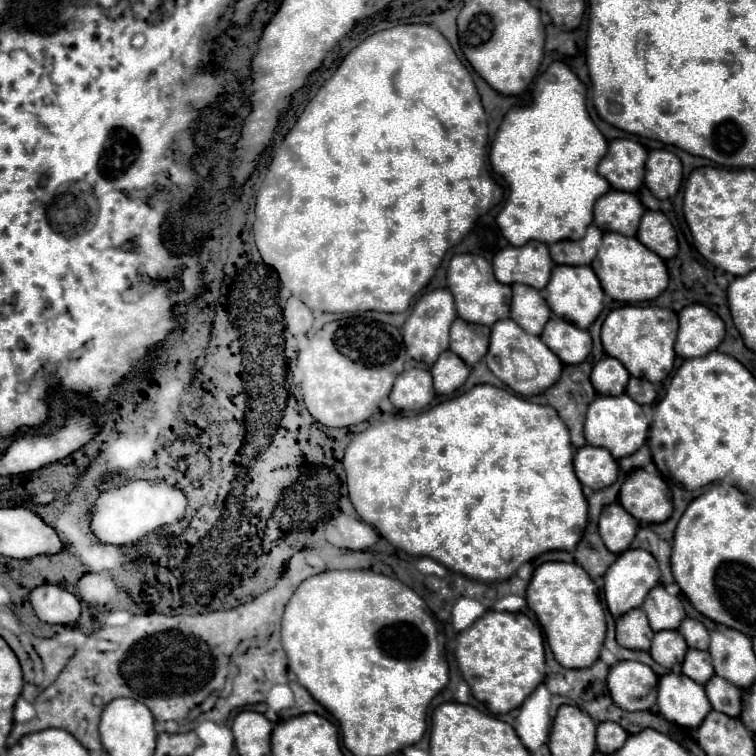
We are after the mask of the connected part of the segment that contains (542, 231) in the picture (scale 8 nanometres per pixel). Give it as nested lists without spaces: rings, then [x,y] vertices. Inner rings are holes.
[[[554,61],[534,83],[532,99],[526,105],[512,107],[506,115],[502,125],[496,131],[490,149],[490,165],[492,169],[502,175],[510,187],[508,199],[504,209],[498,213],[496,223],[502,235],[514,245],[522,247],[526,241],[542,241],[542,243],[556,243],[576,235],[592,223],[592,207],[596,199],[610,191],[608,181],[598,175],[596,167],[600,159],[608,151],[608,141],[592,123],[586,111],[586,87],[576,77],[576,73],[562,61]]]

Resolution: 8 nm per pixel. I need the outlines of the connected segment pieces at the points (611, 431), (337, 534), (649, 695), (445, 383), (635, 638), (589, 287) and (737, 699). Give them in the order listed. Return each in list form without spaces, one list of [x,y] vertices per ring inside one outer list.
[[[626,393],[618,395],[618,397],[608,397],[608,395],[598,395],[586,413],[586,423],[584,423],[584,435],[588,445],[596,445],[596,447],[604,447],[610,451],[610,455],[614,459],[622,459],[628,457],[632,453],[636,453],[648,439],[648,419],[642,413],[642,407]]]
[[[338,515],[336,519],[332,519],[324,535],[328,543],[350,551],[368,549],[378,541],[378,533],[372,525],[350,515]]]
[[[618,661],[610,667],[608,689],[612,701],[624,711],[648,711],[656,705],[658,677],[638,661]]]
[[[444,351],[438,361],[430,367],[434,377],[434,389],[440,395],[450,395],[464,385],[470,375],[470,367],[452,351]]]
[[[632,609],[616,621],[616,641],[626,649],[648,651],[654,631],[648,625],[648,617],[642,609]]]
[[[556,265],[552,271],[552,277],[544,289],[544,299],[550,305],[552,313],[560,319],[568,319],[580,329],[588,329],[590,323],[600,315],[602,311],[602,299],[604,291],[600,287],[600,281],[592,267],[582,265],[582,267],[572,267],[572,265]]]
[[[714,675],[704,687],[706,687],[706,695],[716,711],[732,715],[732,717],[740,715],[740,707],[742,707],[742,689],[740,687],[728,683],[726,679],[720,679],[718,675]]]

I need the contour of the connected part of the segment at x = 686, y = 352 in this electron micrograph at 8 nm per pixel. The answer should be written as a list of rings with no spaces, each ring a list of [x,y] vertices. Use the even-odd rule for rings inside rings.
[[[694,303],[692,307],[684,307],[678,315],[680,331],[674,349],[680,357],[702,357],[714,351],[724,339],[724,321],[712,309]]]

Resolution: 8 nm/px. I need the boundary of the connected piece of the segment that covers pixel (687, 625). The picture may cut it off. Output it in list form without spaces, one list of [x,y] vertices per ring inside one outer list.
[[[684,619],[684,623],[678,627],[678,631],[684,635],[688,647],[694,647],[694,649],[708,649],[708,639],[710,639],[710,633],[706,631],[706,627],[696,621],[696,619]]]

